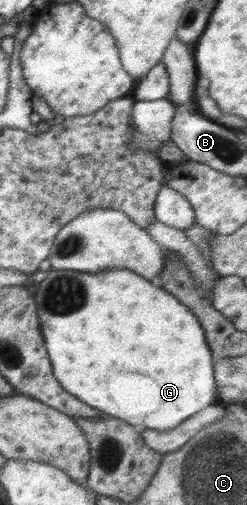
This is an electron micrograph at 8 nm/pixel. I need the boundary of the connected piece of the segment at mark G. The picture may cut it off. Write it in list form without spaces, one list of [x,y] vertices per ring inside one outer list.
[[[51,269],[47,277],[32,288],[36,302],[36,313],[41,324],[41,334],[48,357],[52,364],[52,373],[58,383],[83,403],[102,411],[105,415],[114,416],[139,429],[174,429],[192,417],[195,413],[216,404],[216,378],[214,378],[214,359],[210,344],[206,342],[206,330],[201,325],[201,315],[194,315],[193,310],[183,304],[177,297],[165,289],[152,284],[151,280],[128,269],[106,269],[98,273],[76,272],[75,270]]]

